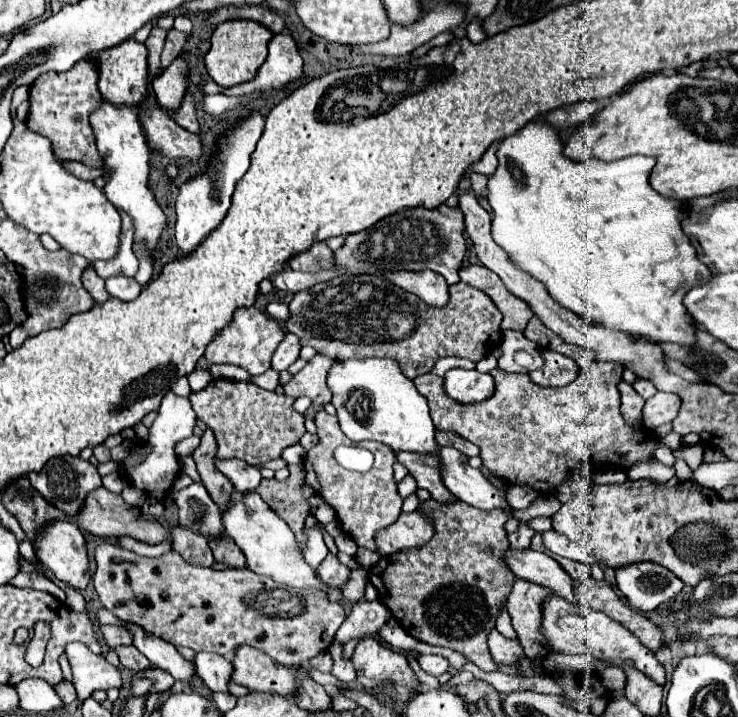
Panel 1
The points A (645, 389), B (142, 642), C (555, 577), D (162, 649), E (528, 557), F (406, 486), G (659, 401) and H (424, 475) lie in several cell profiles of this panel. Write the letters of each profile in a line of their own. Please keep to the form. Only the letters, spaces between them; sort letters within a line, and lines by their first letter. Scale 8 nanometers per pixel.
A
B D
C E
F
G
H

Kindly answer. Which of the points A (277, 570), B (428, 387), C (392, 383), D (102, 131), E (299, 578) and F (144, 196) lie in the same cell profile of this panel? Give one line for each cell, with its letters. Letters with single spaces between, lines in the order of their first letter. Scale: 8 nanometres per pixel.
A E
B
C
D F

